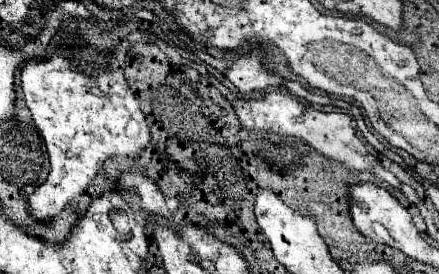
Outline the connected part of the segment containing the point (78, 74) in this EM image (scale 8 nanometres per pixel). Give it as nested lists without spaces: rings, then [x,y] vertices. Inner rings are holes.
[[[75,37],[67,49],[55,51],[49,59],[43,61],[31,59],[21,71],[23,95],[47,145],[51,161],[47,181],[29,197],[29,213],[37,221],[55,217],[71,199],[81,197],[89,181],[103,167],[105,159],[113,155],[135,159],[139,151],[151,143],[145,115],[139,109],[135,93],[129,89],[123,77],[125,43],[119,43],[111,51],[107,69],[97,67],[95,75],[87,75],[73,63],[79,47],[81,39]]]

